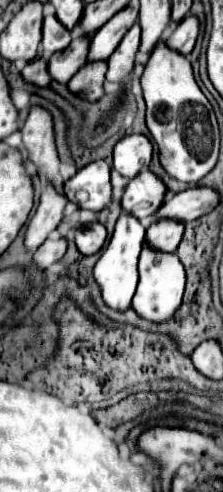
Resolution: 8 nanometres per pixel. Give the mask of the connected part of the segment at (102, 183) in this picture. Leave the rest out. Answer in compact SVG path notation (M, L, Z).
M95 160L83 166L71 180L65 182L65 196L75 202L75 192L85 190L89 200L81 204L87 210L103 210L103 206L111 198L111 182L109 182L109 166L103 160Z

